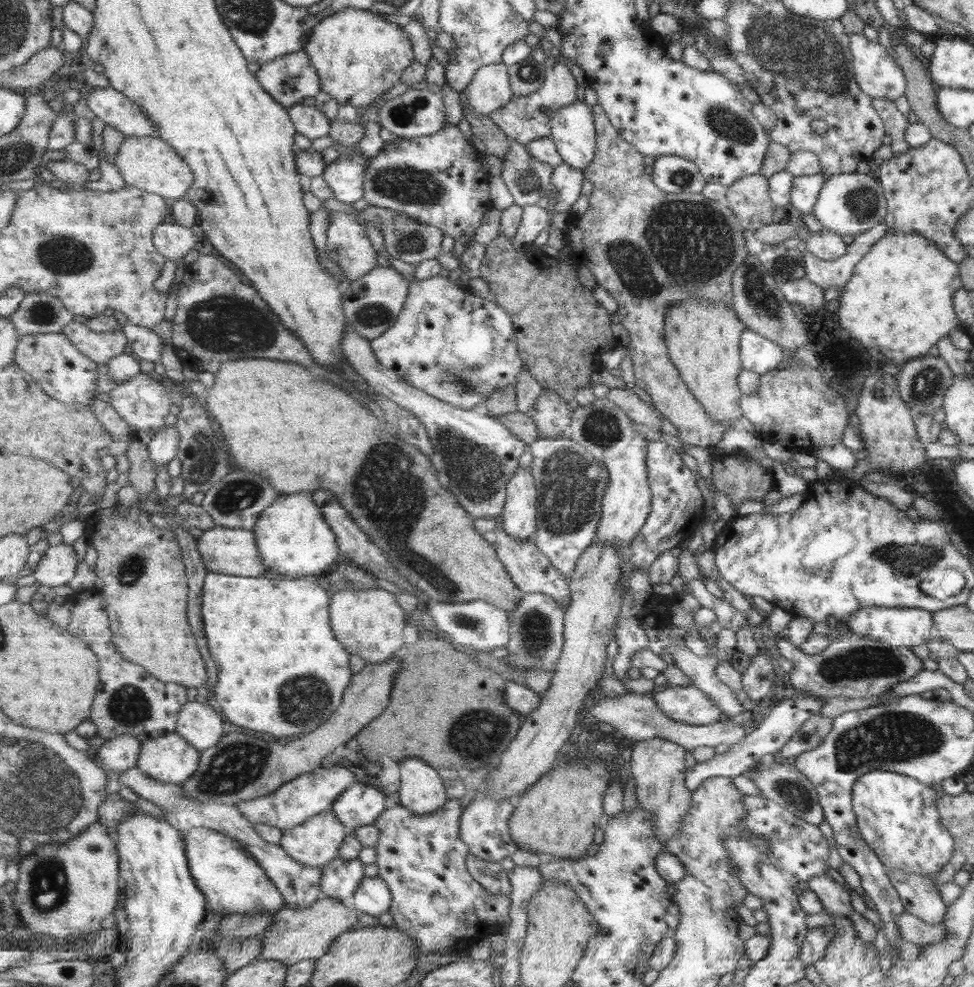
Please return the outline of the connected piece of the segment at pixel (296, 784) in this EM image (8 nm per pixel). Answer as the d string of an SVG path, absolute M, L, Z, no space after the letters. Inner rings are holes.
M326 763L316 767L314 772L301 775L291 782L282 784L274 793L253 800L240 800L235 806L253 824L271 824L284 830L292 829L307 823L314 816L329 812L333 803L355 782L357 782L355 774L347 767L329 766Z

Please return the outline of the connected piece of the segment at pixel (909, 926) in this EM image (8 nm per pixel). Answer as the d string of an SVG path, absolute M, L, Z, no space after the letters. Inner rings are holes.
M903 911L896 918L900 937L905 942L912 942L919 947L934 943L944 937L944 918L937 924L927 924L912 914Z

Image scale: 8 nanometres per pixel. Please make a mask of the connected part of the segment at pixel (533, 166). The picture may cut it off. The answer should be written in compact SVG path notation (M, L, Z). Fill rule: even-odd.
M511 140L511 151L502 163L501 178L522 208L537 205L543 198L552 202L558 195L551 183L555 167L531 156L527 145Z

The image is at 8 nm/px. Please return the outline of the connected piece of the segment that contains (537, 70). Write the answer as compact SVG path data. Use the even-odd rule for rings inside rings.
M532 55L523 59L519 63L508 66L508 73L510 74L510 83L512 91L515 95L530 95L533 92L538 91L545 82L545 69L546 63L541 63L537 58L533 58Z

